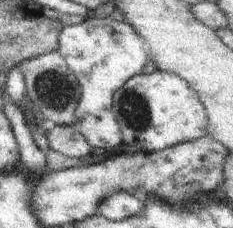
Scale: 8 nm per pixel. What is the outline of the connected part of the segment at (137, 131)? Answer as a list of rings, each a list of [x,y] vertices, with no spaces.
[[[156,70],[128,79],[114,92],[112,113],[126,145],[141,153],[154,153],[207,135],[208,117],[198,95],[174,73]]]

